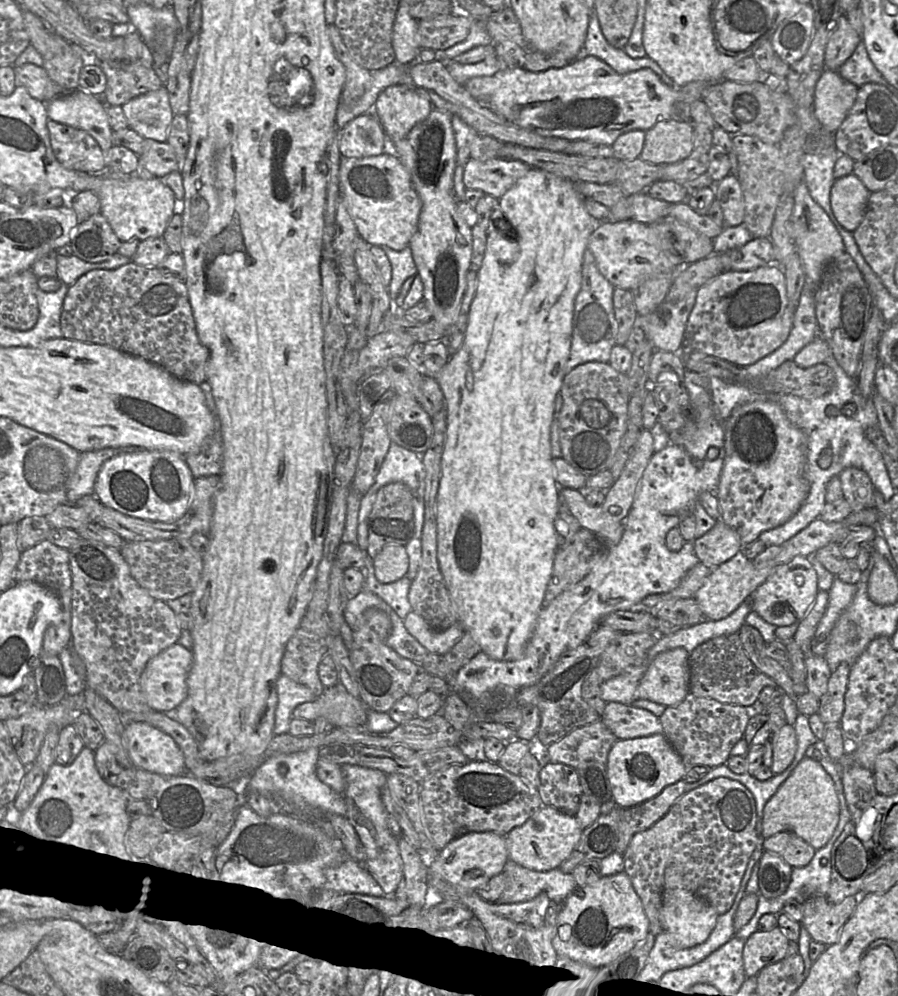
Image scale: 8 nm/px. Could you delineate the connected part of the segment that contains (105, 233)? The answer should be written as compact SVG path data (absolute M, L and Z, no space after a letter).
M101 213L78 223L69 242L72 254L89 263L109 260L117 253L120 243Z

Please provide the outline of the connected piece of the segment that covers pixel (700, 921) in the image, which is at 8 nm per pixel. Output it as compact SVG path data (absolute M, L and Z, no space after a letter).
M671 864L665 869L660 921L664 932L670 936L673 948L686 949L706 941L716 925L718 916L707 901L686 889L680 864Z

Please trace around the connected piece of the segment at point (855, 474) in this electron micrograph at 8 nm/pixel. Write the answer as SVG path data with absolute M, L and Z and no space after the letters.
M849 467L844 469L839 477L844 499L850 505L852 513L875 508L875 488L865 471Z

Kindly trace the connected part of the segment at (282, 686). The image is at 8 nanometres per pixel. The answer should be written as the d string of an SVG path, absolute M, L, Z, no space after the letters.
M281 674L276 685L278 704L275 711L274 736L288 733L295 708L316 698L307 686L293 681L286 675Z

